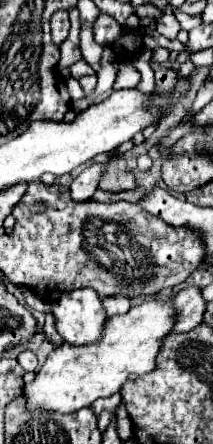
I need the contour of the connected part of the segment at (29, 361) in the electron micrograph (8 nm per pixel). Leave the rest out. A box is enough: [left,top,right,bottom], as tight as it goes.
[16,350,38,372]

